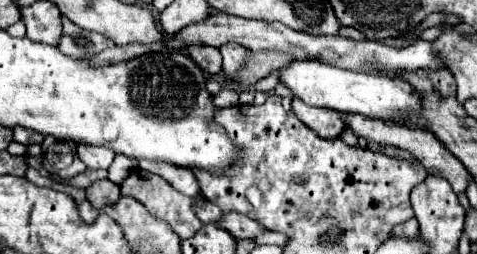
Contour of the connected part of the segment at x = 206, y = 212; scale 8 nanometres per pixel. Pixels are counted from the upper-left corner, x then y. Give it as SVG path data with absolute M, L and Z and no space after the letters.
M201 197L201 201L197 201L195 213L199 215L199 219L201 219L203 223L209 223L209 221L217 223L217 221L221 219L221 215L223 215L223 211L221 211L215 203L209 203L209 201L203 199L203 197Z

